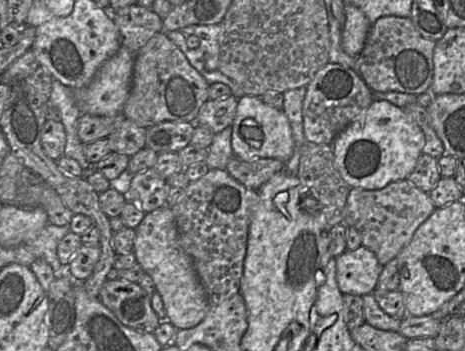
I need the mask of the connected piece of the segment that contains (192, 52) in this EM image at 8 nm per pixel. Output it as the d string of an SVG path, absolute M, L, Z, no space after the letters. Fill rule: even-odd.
M219 24L190 25L181 29L180 31L176 30L164 33L166 33L168 38L180 48L188 59L189 63L204 77L209 85L217 82L223 83L230 88L232 95L237 99L240 99L245 95L242 89L239 88L235 82L233 82L219 70ZM190 35L197 36L199 39L199 46L196 49L190 49L186 44L186 38Z

